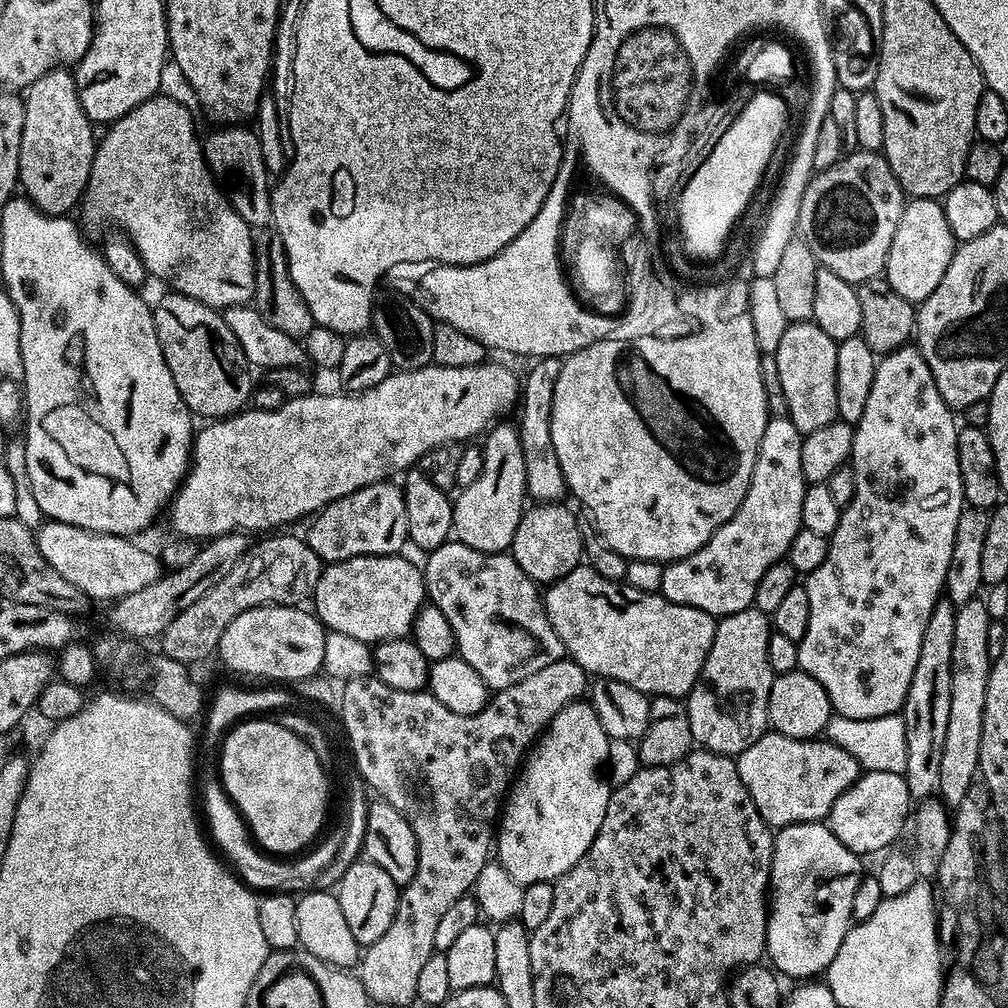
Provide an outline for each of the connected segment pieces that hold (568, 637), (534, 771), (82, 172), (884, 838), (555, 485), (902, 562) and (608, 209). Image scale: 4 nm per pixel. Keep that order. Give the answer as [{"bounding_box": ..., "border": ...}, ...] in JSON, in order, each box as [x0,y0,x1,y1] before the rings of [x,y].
[{"bounding_box":[542,566,717,697],"border":[[[590,566],[570,570],[547,585],[542,599],[550,626],[571,660],[593,677],[626,682],[649,697],[687,697],[714,642],[717,617],[706,610],[675,604],[659,592],[634,590],[621,581],[602,578]]]},{"bounding_box":[494,699,613,886],"border":[[[583,699],[574,700],[571,704],[565,706],[548,723],[548,727],[540,733],[534,747],[527,753],[514,783],[503,801],[502,811],[498,817],[498,831],[494,836],[495,859],[504,867],[506,874],[510,874],[510,878],[514,878],[514,882],[525,886],[534,882],[555,882],[560,879],[562,874],[566,874],[566,870],[570,870],[570,866],[574,866],[574,862],[578,862],[578,858],[582,858],[582,854],[586,854],[586,850],[590,850],[590,842],[594,842],[594,838],[598,834],[598,826],[602,826],[602,818],[606,818],[606,806],[612,797],[613,785],[606,775],[608,741],[606,730],[602,730],[602,722],[598,722],[598,714],[592,708],[591,703],[585,702]]]},{"bounding_box":[19,67,98,216],"border":[[[63,67],[54,68],[28,85],[22,99],[25,122],[22,125],[19,187],[38,211],[47,216],[68,216],[71,208],[81,203],[84,189],[88,186],[90,166],[98,143],[97,137],[92,137],[94,125],[82,110],[82,102],[78,102],[76,77]]]},{"bounding_box":[826,771,912,856],"border":[[[870,771],[861,773],[859,779],[838,798],[838,802],[834,802],[826,823],[838,838],[838,842],[842,842],[842,846],[846,846],[856,855],[866,856],[882,849],[882,851],[889,849],[892,846],[890,844],[899,836],[905,824],[907,827],[911,812],[912,799],[902,774],[892,771]]]},{"bounding_box":[518,356,566,504],"border":[[[542,356],[525,376],[522,376],[522,387],[518,408],[520,421],[520,441],[522,442],[522,458],[526,462],[526,490],[535,503],[550,504],[565,499],[566,485],[562,466],[558,466],[558,454],[554,454],[554,442],[550,438],[550,422],[554,406],[554,382],[558,382],[558,374],[562,374],[563,359],[558,356]]]},{"bounding_box":[798,346,966,720],"border":[[[905,346],[877,359],[874,386],[870,386],[866,410],[862,410],[862,418],[854,426],[850,461],[854,470],[854,498],[850,498],[848,505],[841,511],[838,530],[827,537],[826,558],[803,581],[806,595],[810,597],[810,626],[806,626],[806,634],[798,642],[798,668],[810,674],[810,678],[814,678],[814,682],[826,690],[835,715],[859,720],[894,716],[903,709],[906,702],[910,678],[914,678],[914,666],[918,666],[918,650],[922,650],[922,634],[926,634],[926,622],[944,592],[946,574],[950,570],[950,554],[954,550],[954,529],[958,527],[958,514],[962,514],[966,506],[962,474],[958,466],[958,420],[956,424],[952,416],[955,416],[953,409],[948,408],[942,394],[938,394],[938,386],[934,386],[934,374],[930,374],[930,366],[926,366],[926,358],[922,358],[919,348]]]},{"bounding_box":[558,178,630,325],"border":[[[590,178],[582,182],[580,194],[570,208],[572,210],[562,212],[564,234],[560,236],[560,242],[566,250],[558,256],[560,276],[570,282],[570,294],[577,307],[619,325],[622,322],[622,286],[618,268],[622,268],[622,264],[618,264],[618,241],[624,240],[624,234],[630,231],[630,210],[606,198],[604,180],[592,184]]]}]

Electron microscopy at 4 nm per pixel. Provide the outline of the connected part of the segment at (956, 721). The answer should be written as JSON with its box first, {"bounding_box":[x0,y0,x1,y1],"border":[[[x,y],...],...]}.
{"bounding_box":[938,599,993,810],"border":[[[983,599],[959,605],[954,618],[954,654],[950,678],[950,719],[946,721],[946,742],[942,746],[942,763],[938,769],[938,796],[954,810],[963,799],[980,771],[982,750],[982,714],[986,710],[986,686],[993,660],[986,650],[990,614]]]}

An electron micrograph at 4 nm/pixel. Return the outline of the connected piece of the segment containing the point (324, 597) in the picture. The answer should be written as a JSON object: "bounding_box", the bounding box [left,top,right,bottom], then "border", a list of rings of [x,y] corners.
{"bounding_box":[314,554,426,646],"border":[[[404,554],[337,560],[321,571],[315,600],[314,615],[325,629],[349,635],[369,646],[381,640],[403,640],[411,633],[414,618],[426,602],[424,573]]]}

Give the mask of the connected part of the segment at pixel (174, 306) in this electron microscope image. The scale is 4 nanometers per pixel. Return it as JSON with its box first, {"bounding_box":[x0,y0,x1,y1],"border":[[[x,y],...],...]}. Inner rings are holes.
{"bounding_box":[151,292,254,421],"border":[[[181,292],[165,293],[157,304],[151,305],[154,330],[182,402],[196,418],[208,416],[204,418],[214,421],[236,415],[251,401],[254,383],[253,369],[246,363],[234,334],[230,334],[230,326],[226,326],[217,309]]]}

